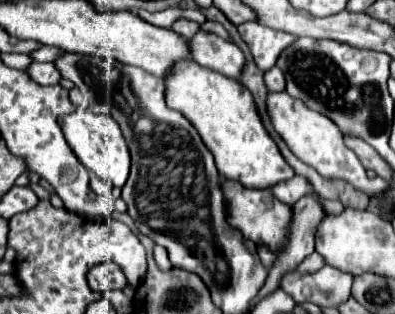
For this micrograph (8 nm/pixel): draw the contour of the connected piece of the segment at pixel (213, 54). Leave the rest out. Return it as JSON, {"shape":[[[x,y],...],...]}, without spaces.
{"shape":[[[197,31],[189,39],[189,49],[191,49],[191,57],[201,67],[213,69],[231,79],[241,77],[245,59],[243,59],[241,49],[237,45],[233,45],[231,41],[225,41],[207,31]]]}

